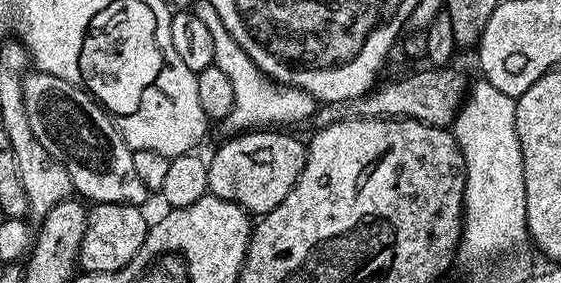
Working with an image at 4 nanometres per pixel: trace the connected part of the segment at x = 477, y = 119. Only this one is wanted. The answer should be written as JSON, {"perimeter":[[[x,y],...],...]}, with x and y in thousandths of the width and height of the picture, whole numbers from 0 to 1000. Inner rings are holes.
{"perimeter":[[[865,286],[836,311],[806,438],[809,495],[831,572],[831,664],[824,686],[824,848],[816,859],[815,926],[852,943],[886,901],[902,901],[923,841],[938,830],[934,724],[934,576],[920,484],[918,339],[891,329]]]}

